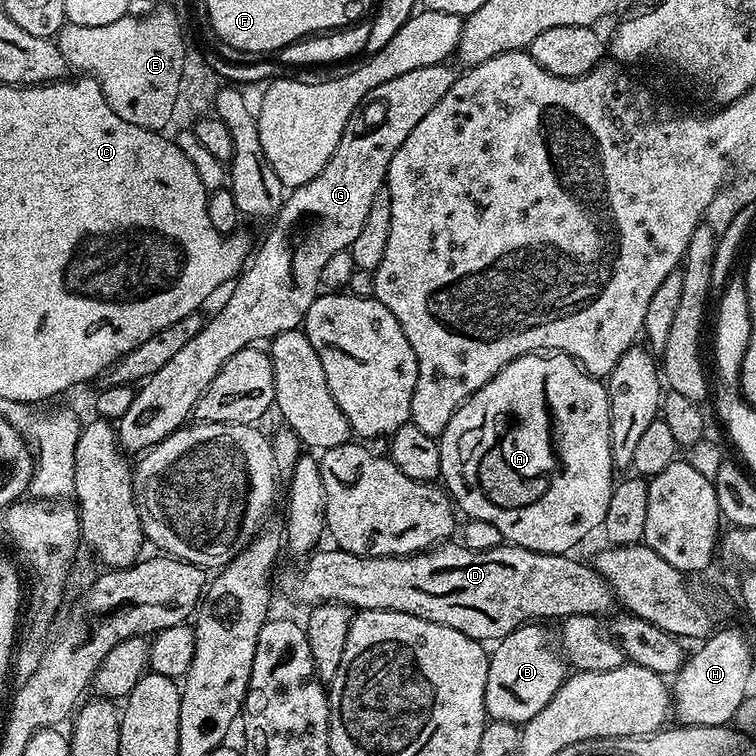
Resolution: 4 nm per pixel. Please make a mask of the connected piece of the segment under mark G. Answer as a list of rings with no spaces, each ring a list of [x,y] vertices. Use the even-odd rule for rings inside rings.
[[[445,62],[434,66],[418,66],[418,70],[398,74],[398,78],[390,78],[390,82],[382,82],[364,95],[363,102],[350,114],[338,138],[338,146],[334,146],[334,154],[330,154],[330,162],[326,162],[326,166],[322,166],[322,170],[310,178],[310,182],[295,185],[285,195],[284,204],[271,221],[273,224],[268,237],[261,242],[257,252],[255,249],[250,263],[236,277],[231,285],[232,293],[221,306],[220,313],[209,324],[207,321],[198,330],[198,334],[194,334],[194,338],[190,338],[190,342],[186,342],[186,346],[182,346],[182,350],[178,350],[178,354],[174,354],[174,358],[170,358],[170,362],[158,370],[158,374],[149,376],[135,389],[130,408],[115,425],[116,439],[125,453],[143,453],[162,442],[171,432],[184,427],[189,417],[195,413],[196,403],[212,384],[218,370],[222,370],[224,363],[238,354],[238,350],[260,342],[256,340],[271,341],[272,337],[303,325],[306,310],[310,310],[322,288],[319,280],[322,266],[333,254],[351,249],[354,238],[358,238],[366,222],[366,214],[370,206],[374,206],[378,190],[385,187],[390,158],[394,158],[394,154],[398,154],[398,146],[410,138],[410,130],[414,130],[414,126],[418,126],[418,122],[422,122],[422,118],[426,118],[426,114],[430,114],[438,102],[442,102],[446,90],[454,86],[458,72],[450,65]]]

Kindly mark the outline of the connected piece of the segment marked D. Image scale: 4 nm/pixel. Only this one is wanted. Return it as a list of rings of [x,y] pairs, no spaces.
[[[441,542],[425,552],[412,556],[359,556],[343,552],[335,546],[313,551],[305,566],[296,569],[286,578],[287,586],[295,598],[307,606],[321,603],[347,604],[354,610],[377,608],[387,612],[414,614],[454,630],[462,630],[470,638],[481,642],[499,642],[504,636],[529,622],[540,622],[543,616],[595,616],[614,604],[612,587],[598,575],[595,567],[579,564],[568,554],[535,552],[517,544],[503,542],[490,549],[468,549],[462,542]]]

